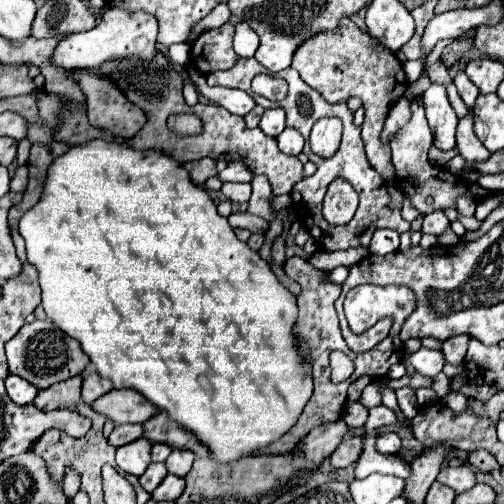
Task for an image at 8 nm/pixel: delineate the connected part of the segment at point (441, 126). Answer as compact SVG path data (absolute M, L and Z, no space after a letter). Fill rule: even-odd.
M431 84L423 92L423 104L429 120L429 128L433 132L433 144L441 150L455 148L455 128L457 128L457 114L453 112L445 86Z

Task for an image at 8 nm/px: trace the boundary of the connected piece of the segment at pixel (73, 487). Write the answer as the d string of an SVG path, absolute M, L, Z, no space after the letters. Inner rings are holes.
M70 467L65 469L63 489L68 496L68 499L71 500L80 489L80 474L78 471Z

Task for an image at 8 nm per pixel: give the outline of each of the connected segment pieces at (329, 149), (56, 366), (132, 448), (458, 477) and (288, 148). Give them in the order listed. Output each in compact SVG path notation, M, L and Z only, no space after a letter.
M321 118L311 130L311 150L323 158L335 154L337 146L341 144L343 124L337 118Z
M35 320L31 324L25 324L5 344L5 352L7 352L7 360L9 360L9 372L25 378L39 390L49 388L55 382L61 382L71 376L81 374L85 370L85 366L89 364L89 358L81 350L79 342L69 338L65 332L61 332L51 320L45 320L45 322Z
M139 438L117 448L117 466L133 476L141 476L151 464L151 442Z
M457 466L457 468L441 468L439 476L437 476L437 482L453 488L457 494L469 490L473 484L475 484L475 472L471 466Z
M285 128L285 130L277 136L277 142L279 142L279 150L281 150L283 154L297 156L297 154L303 150L303 136L301 136L295 128Z

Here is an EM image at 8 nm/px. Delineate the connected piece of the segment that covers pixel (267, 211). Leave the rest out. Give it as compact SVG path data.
M255 176L253 178L253 194L249 198L249 212L265 218L267 222L273 218L273 208L271 208L271 184L265 180L265 176Z

